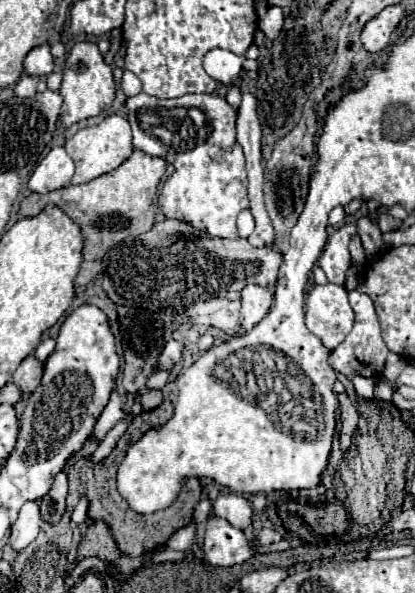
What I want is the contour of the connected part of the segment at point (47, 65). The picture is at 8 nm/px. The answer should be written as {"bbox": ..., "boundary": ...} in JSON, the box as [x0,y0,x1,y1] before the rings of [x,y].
{"bbox":[25,46,53,76],"boundary":[[[39,46],[37,50],[31,50],[25,58],[25,70],[31,76],[49,76],[53,72],[49,46]]]}

